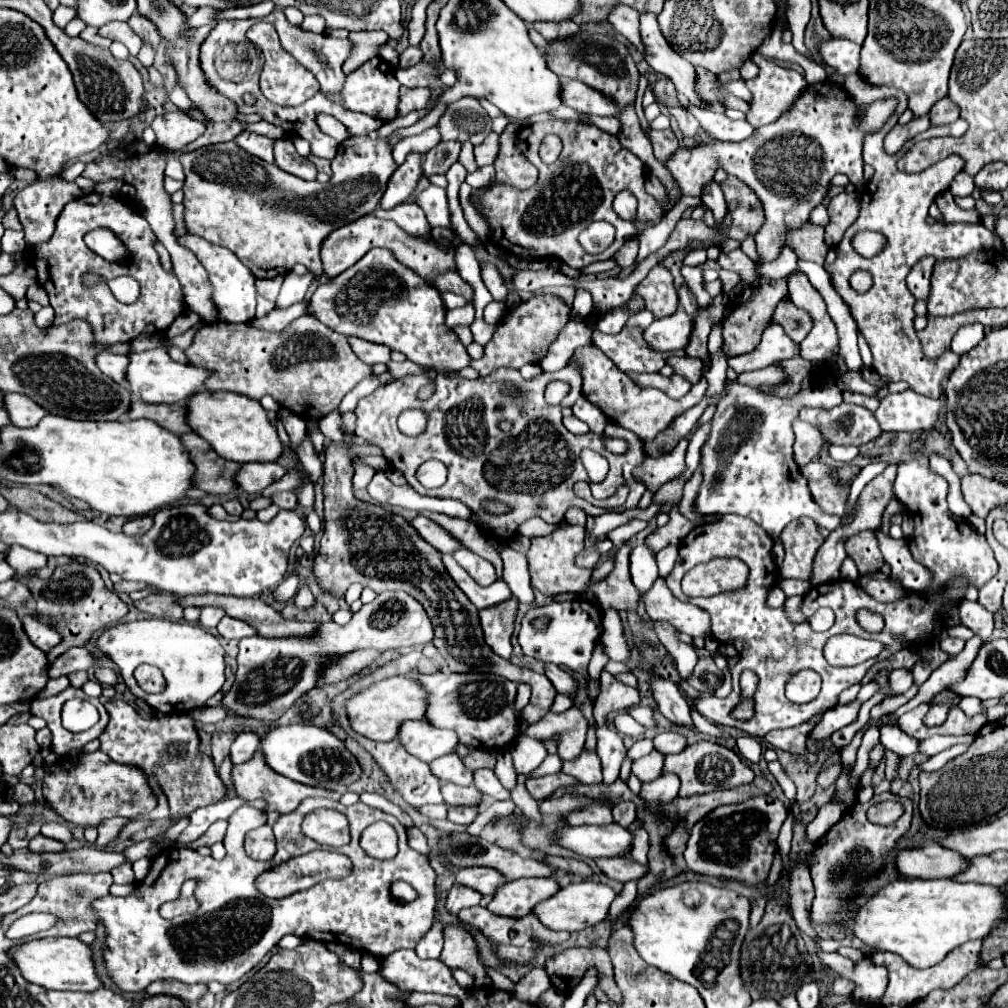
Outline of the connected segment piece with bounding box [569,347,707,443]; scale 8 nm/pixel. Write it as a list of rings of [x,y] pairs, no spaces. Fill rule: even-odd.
[[[583,347],[583,349],[577,349],[575,355],[571,357],[569,365],[575,365],[579,367],[579,373],[583,377],[583,395],[597,407],[601,407],[601,411],[613,419],[613,423],[633,431],[637,437],[641,437],[641,441],[649,443],[657,437],[659,431],[667,429],[667,425],[677,417],[681,415],[683,411],[687,411],[689,407],[697,405],[705,393],[707,393],[707,379],[701,377],[699,383],[695,383],[691,387],[691,391],[681,397],[681,399],[671,399],[671,397],[665,397],[665,393],[661,393],[659,389],[639,389],[623,371],[619,371],[613,361],[605,355],[601,355],[601,351],[597,347]]]

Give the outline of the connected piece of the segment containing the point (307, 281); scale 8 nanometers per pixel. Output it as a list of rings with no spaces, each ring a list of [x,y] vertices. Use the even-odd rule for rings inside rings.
[[[307,271],[305,275],[297,275],[297,273],[287,273],[285,281],[281,285],[281,293],[277,297],[277,305],[293,305],[293,303],[301,303],[305,299],[305,291],[309,289],[309,285],[315,281],[315,273]]]

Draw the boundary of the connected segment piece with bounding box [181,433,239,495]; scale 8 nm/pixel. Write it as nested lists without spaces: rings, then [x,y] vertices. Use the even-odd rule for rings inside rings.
[[[195,433],[181,435],[181,443],[187,449],[191,463],[195,465],[193,475],[193,487],[207,491],[207,493],[229,493],[235,489],[233,475],[239,469],[237,463],[225,461],[213,453],[213,449],[203,441],[201,437],[195,437]]]

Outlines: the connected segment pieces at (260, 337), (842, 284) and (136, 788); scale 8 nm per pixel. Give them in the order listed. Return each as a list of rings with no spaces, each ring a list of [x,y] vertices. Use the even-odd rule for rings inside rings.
[[[309,315],[291,321],[277,333],[259,331],[245,323],[201,327],[187,349],[187,359],[189,365],[211,371],[205,383],[209,391],[235,391],[249,399],[271,395],[281,407],[309,421],[319,421],[335,411],[345,393],[371,373],[371,367],[349,349],[347,337],[325,329]]]
[[[857,75],[845,77],[845,89],[853,97],[853,101],[859,105],[871,103],[875,99],[885,99],[885,97],[897,97],[899,105],[897,105],[897,113],[885,123],[885,129],[881,129],[881,133],[867,137],[867,141],[863,145],[863,161],[875,169],[875,175],[865,185],[865,191],[861,195],[861,203],[859,203],[859,207],[861,207],[859,217],[849,227],[849,233],[845,233],[843,241],[837,245],[837,259],[835,259],[835,263],[831,263],[827,267],[827,273],[829,273],[833,289],[849,305],[851,315],[857,323],[857,329],[865,337],[865,341],[873,353],[875,369],[881,369],[881,375],[887,375],[891,381],[907,381],[913,391],[917,391],[925,397],[939,399],[941,381],[949,377],[949,373],[953,371],[953,367],[959,361],[959,355],[955,355],[953,351],[947,351],[935,363],[931,363],[923,355],[921,343],[919,343],[917,333],[913,329],[913,317],[915,317],[913,303],[915,303],[915,299],[913,299],[911,291],[907,289],[905,277],[911,271],[911,267],[917,263],[917,259],[925,257],[925,255],[965,257],[965,255],[981,251],[981,249],[991,249],[993,247],[993,233],[989,233],[981,223],[949,223],[949,225],[927,225],[925,223],[929,205],[935,201],[935,197],[941,191],[949,189],[949,183],[953,181],[953,177],[963,169],[965,161],[961,157],[947,157],[947,159],[927,167],[925,171],[913,173],[913,175],[897,171],[897,161],[911,145],[915,145],[921,139],[939,137],[939,135],[963,135],[967,131],[967,121],[959,119],[959,121],[949,123],[949,125],[931,127],[929,131],[923,131],[923,133],[915,135],[913,139],[909,139],[899,153],[889,155],[883,147],[883,139],[897,125],[899,115],[907,109],[907,95],[895,87],[873,87]],[[865,229],[883,233],[887,237],[887,251],[879,253],[873,259],[863,259],[859,253],[855,253],[851,247],[851,237],[857,231],[865,231]],[[857,269],[867,269],[873,275],[873,287],[863,295],[855,293],[849,287],[849,277]]]
[[[83,753],[81,765],[69,765],[69,761],[59,759],[55,765],[47,765],[43,777],[43,795],[47,803],[71,823],[85,827],[97,827],[103,819],[111,817],[137,817],[149,813],[157,801],[147,785],[147,777],[133,769],[131,765],[117,765],[109,761],[105,753]]]

